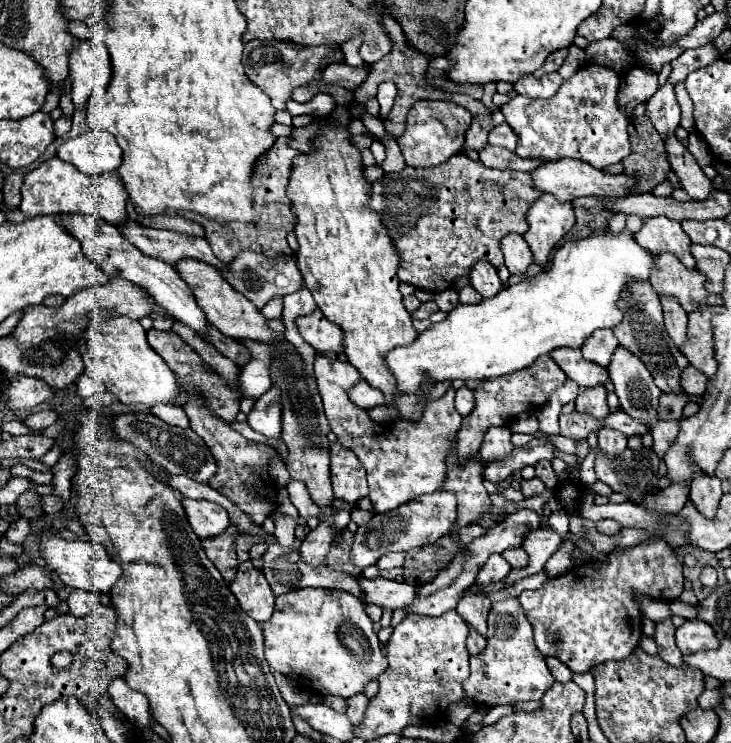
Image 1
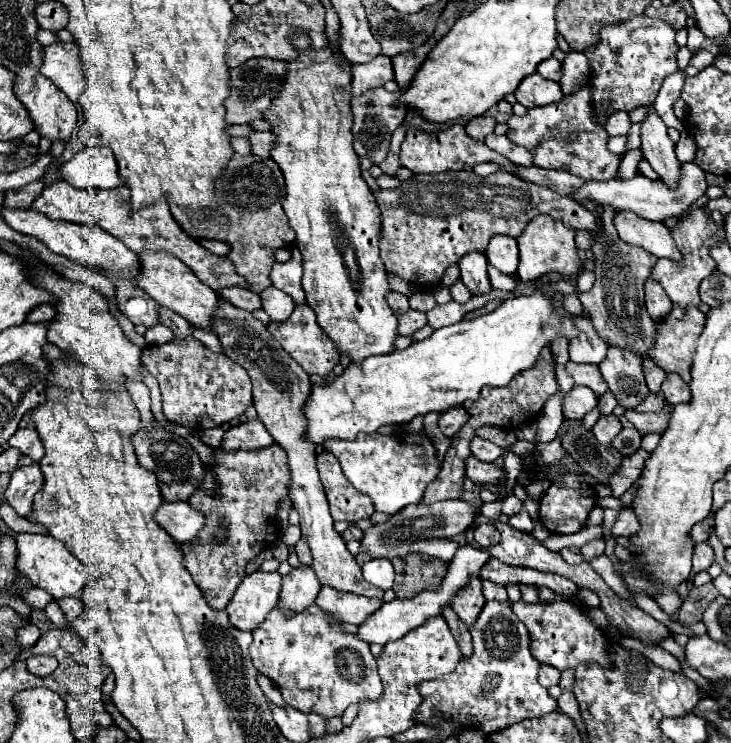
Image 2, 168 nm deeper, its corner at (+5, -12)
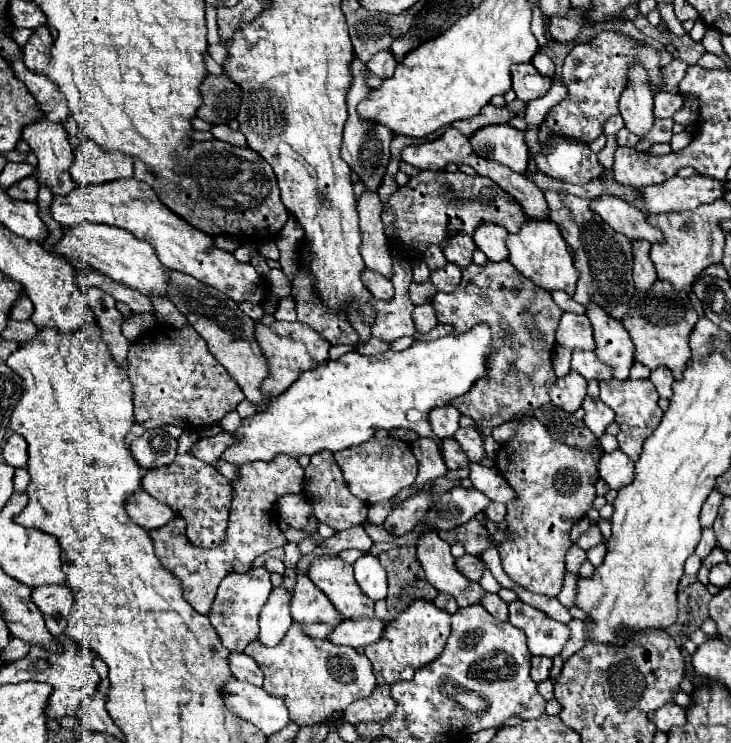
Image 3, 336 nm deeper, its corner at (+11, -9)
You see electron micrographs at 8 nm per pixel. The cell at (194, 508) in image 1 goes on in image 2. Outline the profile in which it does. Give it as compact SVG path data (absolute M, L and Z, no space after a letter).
M165 502L155 514L155 522L177 542L189 542L205 526L205 516L203 512L193 510L187 502Z

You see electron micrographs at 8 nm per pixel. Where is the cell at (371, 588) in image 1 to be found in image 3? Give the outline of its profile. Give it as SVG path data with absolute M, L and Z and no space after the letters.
M299 575L296 579L291 617L293 617L295 623L301 623L301 625L307 625L307 623L339 625L341 623L341 617L339 617L337 609L313 585L313 581L309 581L307 575Z

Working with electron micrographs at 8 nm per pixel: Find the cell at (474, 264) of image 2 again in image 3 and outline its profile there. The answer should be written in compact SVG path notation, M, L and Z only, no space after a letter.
M457 233L457 237L451 237L443 245L443 253L445 253L447 261L459 265L461 269L465 269L467 265L473 263L471 261L473 251L475 251L475 241L467 233Z

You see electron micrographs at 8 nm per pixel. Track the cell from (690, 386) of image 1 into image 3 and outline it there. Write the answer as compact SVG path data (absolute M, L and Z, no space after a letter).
M657 367L655 371L651 371L651 383L655 385L655 389L657 389L657 393L661 395L661 397L665 397L665 399L671 399L671 395L673 395L673 391L671 391L671 385L673 385L673 375L669 373L669 369L665 369L665 367Z

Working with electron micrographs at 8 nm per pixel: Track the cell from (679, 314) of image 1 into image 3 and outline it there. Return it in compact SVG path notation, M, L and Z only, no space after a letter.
M633 241L633 281L639 291L651 289L651 285L657 281L655 267L649 259L651 243L647 241Z

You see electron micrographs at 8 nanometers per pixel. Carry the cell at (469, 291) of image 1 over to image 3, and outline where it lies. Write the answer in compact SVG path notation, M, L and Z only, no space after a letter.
M447 263L445 267L439 267L435 271L431 271L429 281L445 293L451 293L459 283L461 283L461 269L457 269L457 265Z

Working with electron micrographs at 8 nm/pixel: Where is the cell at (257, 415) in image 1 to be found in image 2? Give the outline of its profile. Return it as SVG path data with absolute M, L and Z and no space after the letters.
M255 418L255 420L247 420L247 422L237 424L231 430L227 430L221 446L225 450L259 450L259 448L271 446L273 442L275 440L267 432L263 422L259 418Z

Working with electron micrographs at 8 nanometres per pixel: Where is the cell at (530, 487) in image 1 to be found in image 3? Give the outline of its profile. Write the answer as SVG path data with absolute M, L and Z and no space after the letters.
M489 503L489 507L485 509L485 517L493 523L499 523L505 519L505 505L503 503Z

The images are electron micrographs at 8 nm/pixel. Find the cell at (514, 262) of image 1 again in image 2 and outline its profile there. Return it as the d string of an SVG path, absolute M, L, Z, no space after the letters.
M493 236L487 252L487 260L491 266L501 270L503 274L515 274L517 264L519 264L519 250L517 250L517 240L511 236Z

